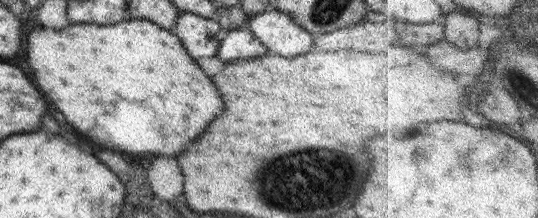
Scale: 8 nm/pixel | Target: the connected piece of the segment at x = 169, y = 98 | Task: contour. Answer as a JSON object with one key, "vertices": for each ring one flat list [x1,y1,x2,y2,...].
{"vertices":[[131,18,104,27,68,25,62,31,36,27,26,37,26,61,36,87,78,133,98,145,122,147,112,149,120,153,178,155,224,109,212,79,200,71,179,37,145,19]]}

